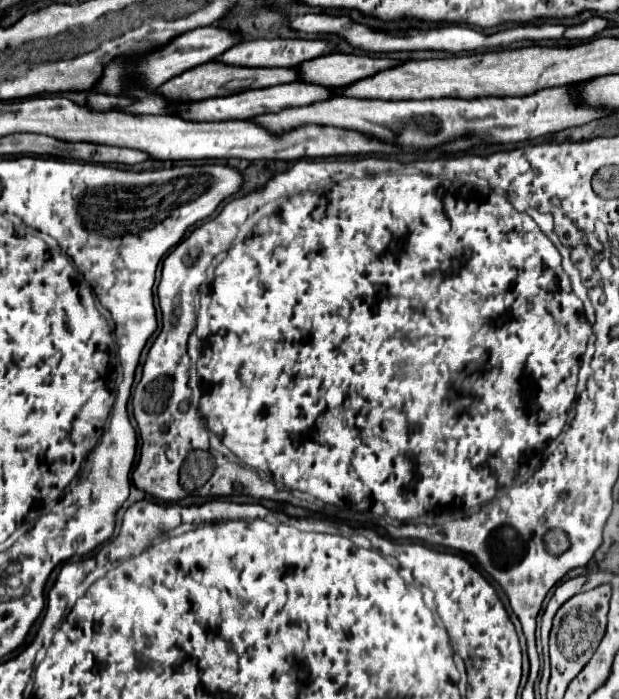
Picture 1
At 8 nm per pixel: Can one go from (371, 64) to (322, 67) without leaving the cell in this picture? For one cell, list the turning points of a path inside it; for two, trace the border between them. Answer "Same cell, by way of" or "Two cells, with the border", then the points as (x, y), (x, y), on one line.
Same cell, by way of (352, 66)

